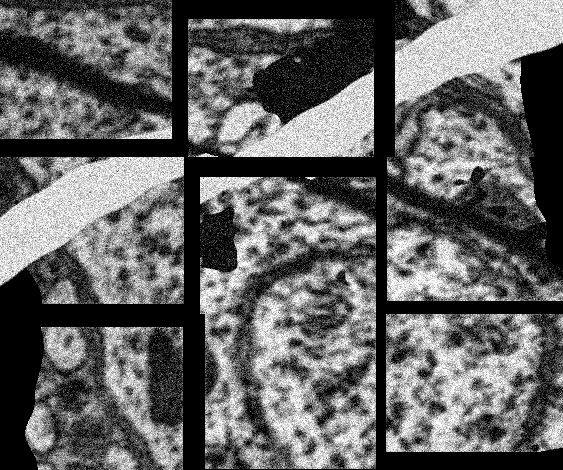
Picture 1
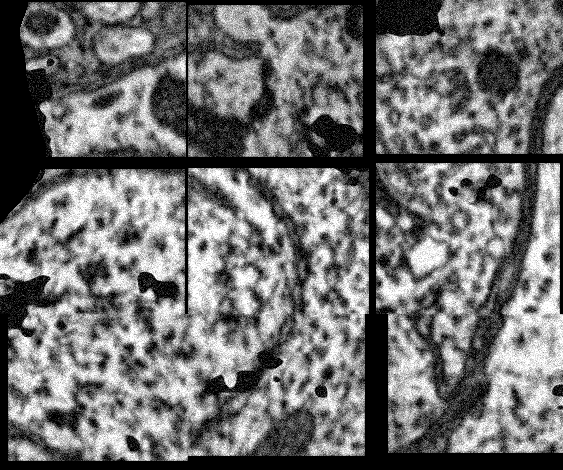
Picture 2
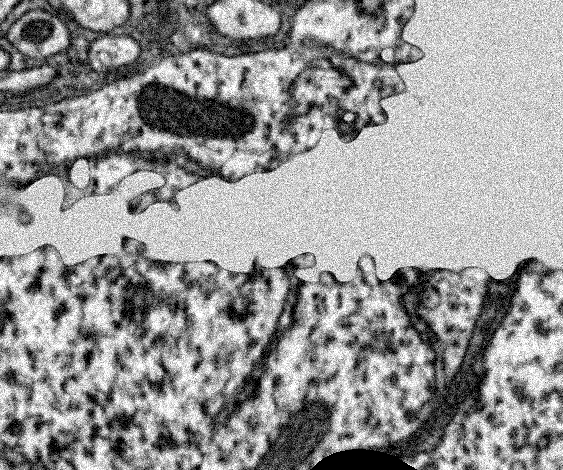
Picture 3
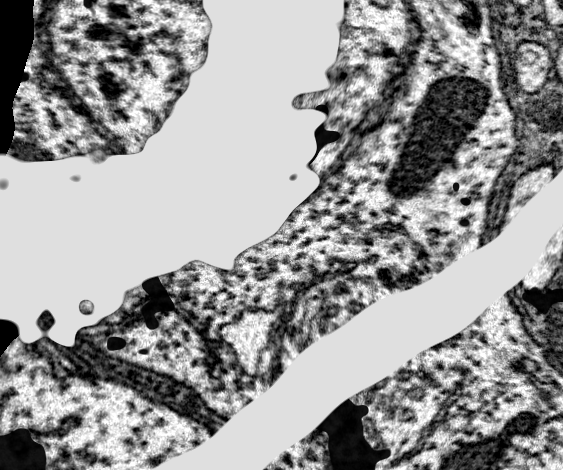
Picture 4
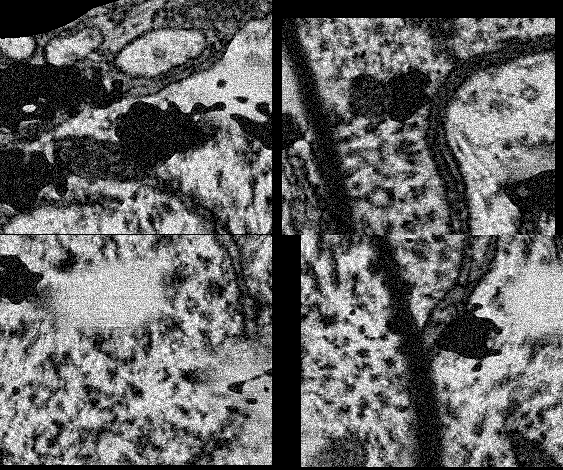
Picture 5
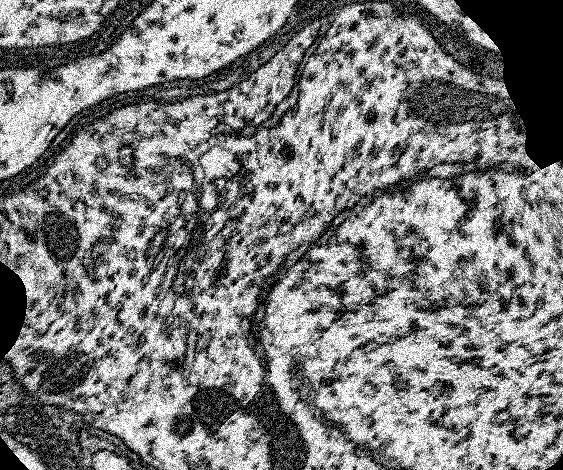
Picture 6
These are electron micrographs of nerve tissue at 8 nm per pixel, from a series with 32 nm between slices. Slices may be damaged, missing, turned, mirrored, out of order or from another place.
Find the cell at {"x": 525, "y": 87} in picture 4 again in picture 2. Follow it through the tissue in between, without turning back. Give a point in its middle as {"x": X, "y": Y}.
{"x": 114, "y": 45}

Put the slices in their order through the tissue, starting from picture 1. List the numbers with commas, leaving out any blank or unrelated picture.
1, 4, 3, 5, 2, 6

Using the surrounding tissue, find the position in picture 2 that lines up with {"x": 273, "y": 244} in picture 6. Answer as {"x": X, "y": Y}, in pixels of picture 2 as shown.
{"x": 327, "y": 255}

